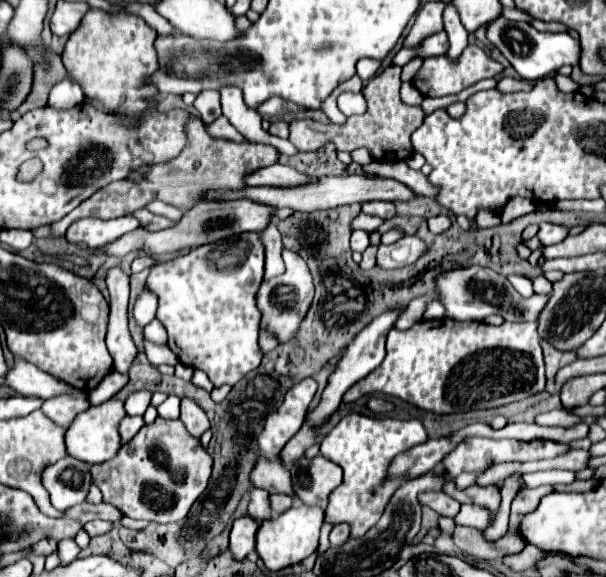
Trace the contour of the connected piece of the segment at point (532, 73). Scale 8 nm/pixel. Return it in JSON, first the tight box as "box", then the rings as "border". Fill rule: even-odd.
{"box":[486,17,580,81],"border":[[[496,17],[486,27],[486,39],[500,49],[500,53],[512,63],[522,79],[538,81],[554,75],[562,65],[576,65],[580,59],[580,43],[568,33],[540,33],[530,23],[508,21],[506,17]]]}

